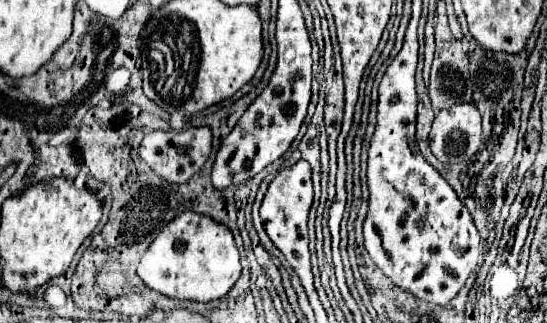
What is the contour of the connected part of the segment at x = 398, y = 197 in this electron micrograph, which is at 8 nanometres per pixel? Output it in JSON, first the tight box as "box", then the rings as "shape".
{"box":[363,17,479,305],"shape":[[[411,17],[405,31],[405,41],[399,55],[387,67],[379,83],[377,101],[377,127],[371,137],[369,161],[367,161],[367,187],[369,207],[363,221],[365,249],[377,267],[401,289],[413,293],[417,299],[445,305],[465,285],[469,273],[479,263],[479,233],[473,225],[471,213],[459,201],[453,187],[425,161],[415,141],[415,117],[417,117],[417,95],[415,95],[415,67],[417,67],[417,23]]]}

